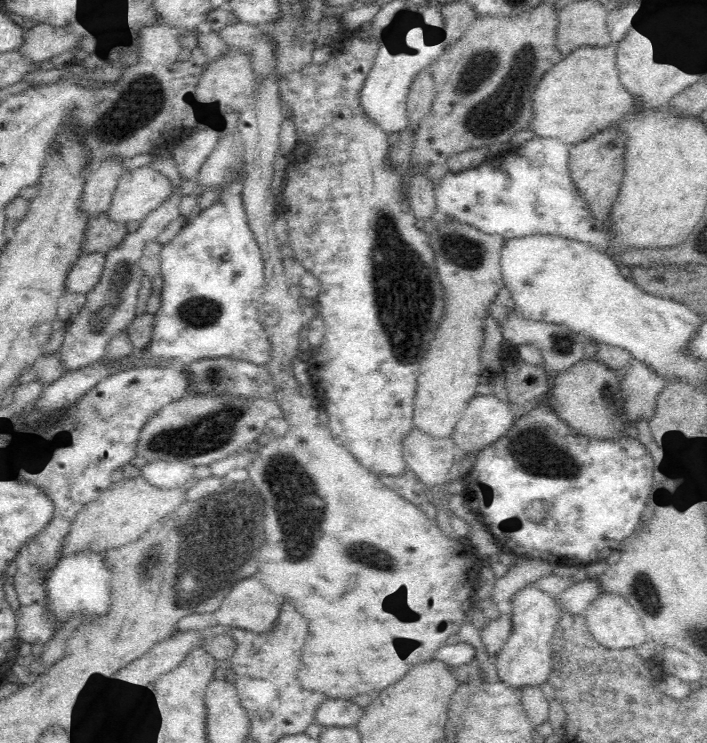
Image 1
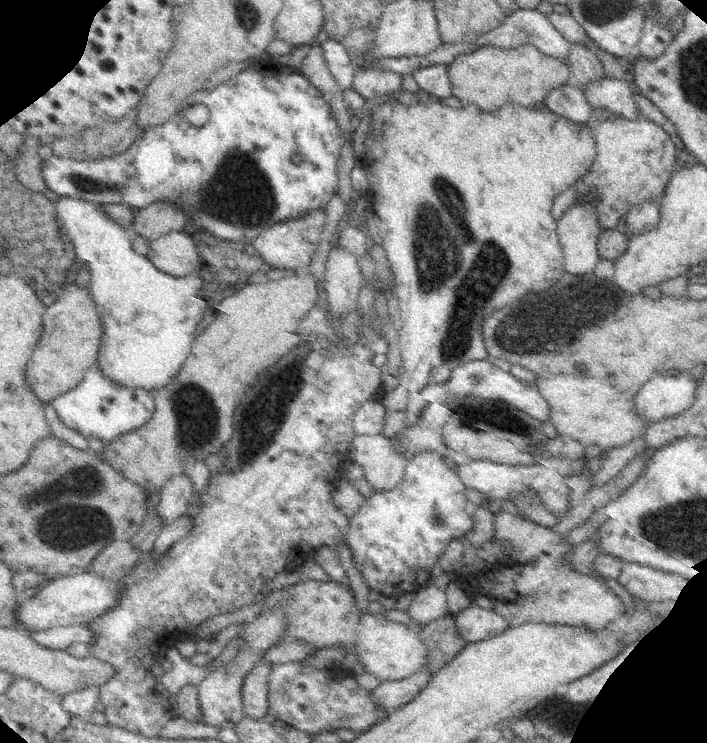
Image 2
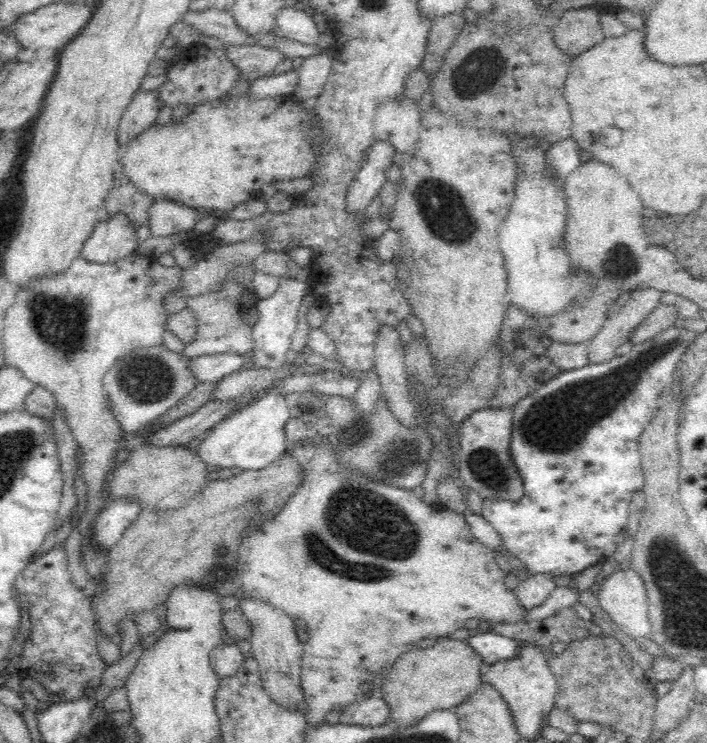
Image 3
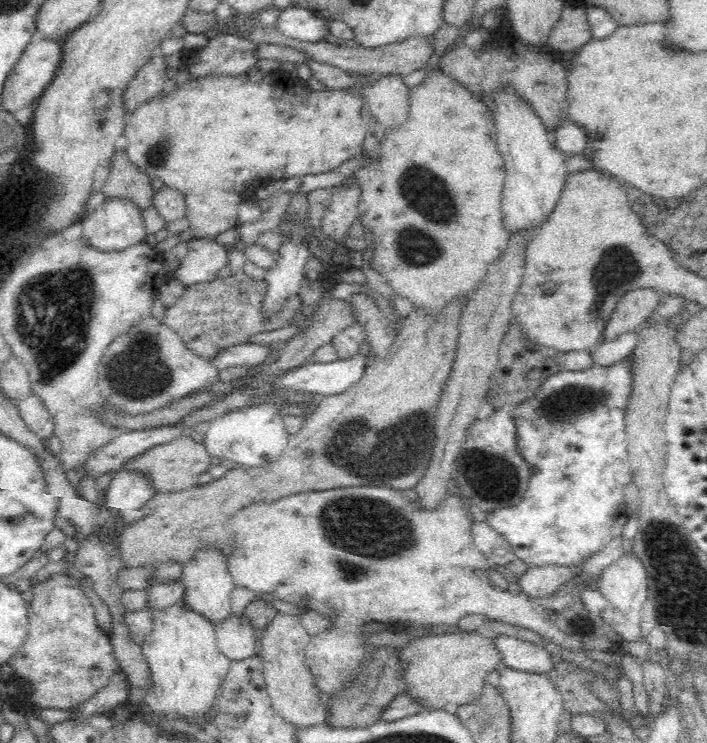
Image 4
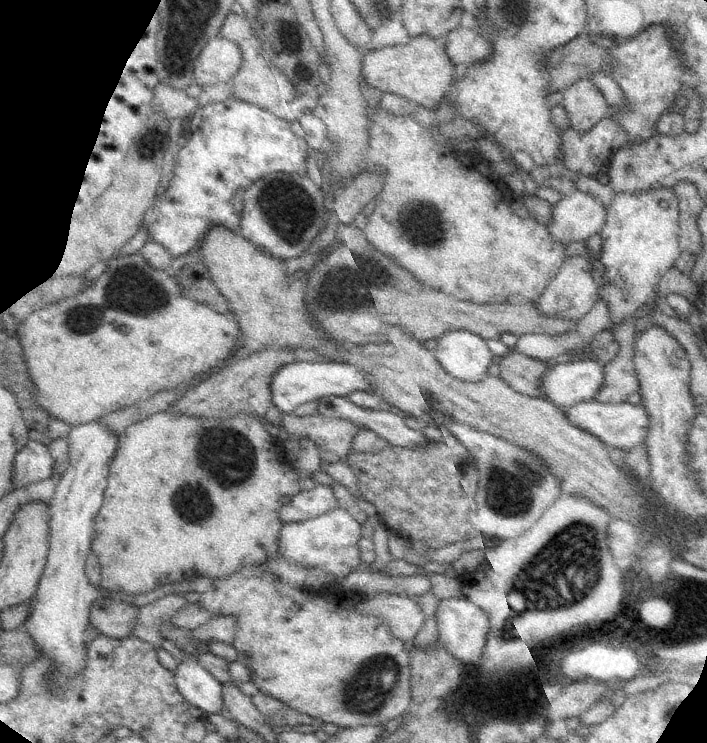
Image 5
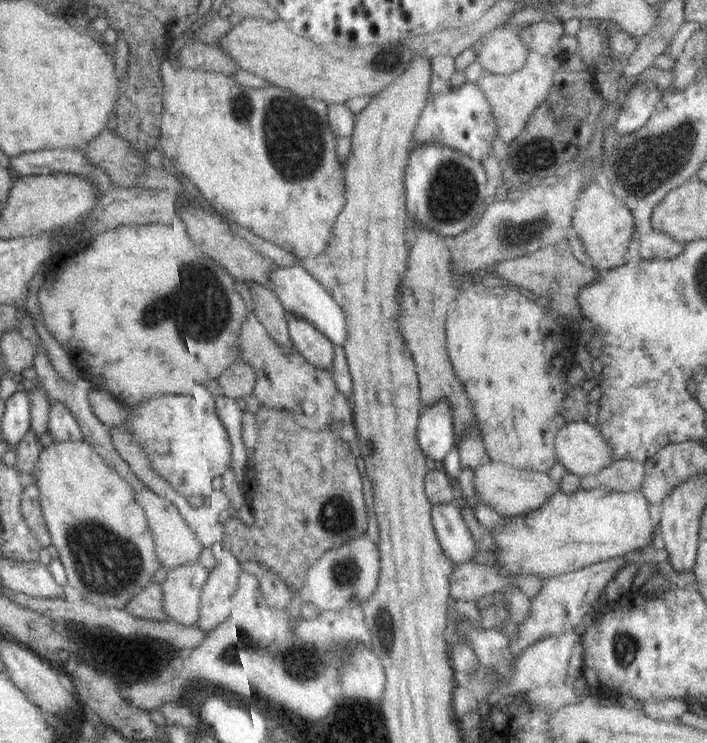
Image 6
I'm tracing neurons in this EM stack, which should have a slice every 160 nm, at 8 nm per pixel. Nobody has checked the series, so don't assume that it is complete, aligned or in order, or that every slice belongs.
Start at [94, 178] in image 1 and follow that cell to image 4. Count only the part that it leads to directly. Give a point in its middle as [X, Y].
[151, 81]

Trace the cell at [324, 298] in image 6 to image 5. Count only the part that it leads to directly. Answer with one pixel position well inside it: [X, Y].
[296, 382]

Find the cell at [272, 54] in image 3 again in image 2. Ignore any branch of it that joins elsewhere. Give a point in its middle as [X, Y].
[255, 692]

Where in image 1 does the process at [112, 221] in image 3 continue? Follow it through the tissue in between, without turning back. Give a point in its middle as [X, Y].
[87, 271]

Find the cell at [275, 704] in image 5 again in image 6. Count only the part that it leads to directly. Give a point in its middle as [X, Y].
[32, 512]

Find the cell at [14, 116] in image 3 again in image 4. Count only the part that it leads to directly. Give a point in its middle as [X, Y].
[36, 69]

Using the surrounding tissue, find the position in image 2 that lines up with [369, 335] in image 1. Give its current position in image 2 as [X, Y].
[324, 393]

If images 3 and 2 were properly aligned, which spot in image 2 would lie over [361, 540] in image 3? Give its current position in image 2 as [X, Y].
[450, 234]

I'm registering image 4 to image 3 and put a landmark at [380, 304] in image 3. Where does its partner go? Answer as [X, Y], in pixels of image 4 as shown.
[373, 303]

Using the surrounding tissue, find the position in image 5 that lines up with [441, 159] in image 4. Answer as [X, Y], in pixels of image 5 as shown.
[166, 511]

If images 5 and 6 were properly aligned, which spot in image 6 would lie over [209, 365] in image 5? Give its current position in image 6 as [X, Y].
[275, 236]

